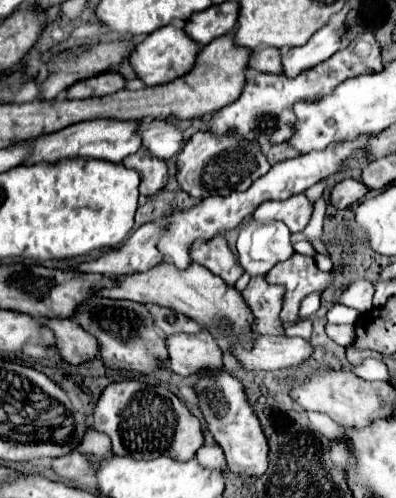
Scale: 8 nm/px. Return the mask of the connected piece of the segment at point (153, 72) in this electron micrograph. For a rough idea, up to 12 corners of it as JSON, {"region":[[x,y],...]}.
{"region":[[168,24],[138,44],[130,64],[148,86],[194,68],[200,46]]}

